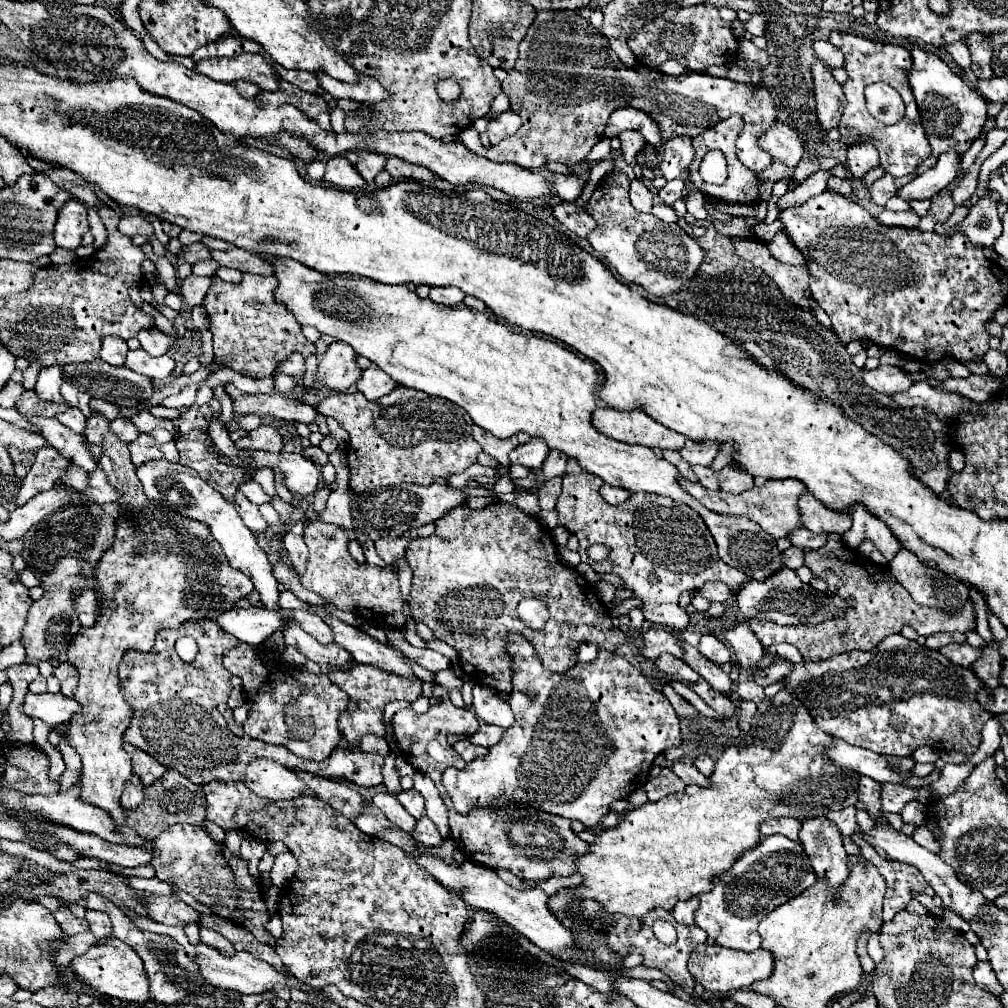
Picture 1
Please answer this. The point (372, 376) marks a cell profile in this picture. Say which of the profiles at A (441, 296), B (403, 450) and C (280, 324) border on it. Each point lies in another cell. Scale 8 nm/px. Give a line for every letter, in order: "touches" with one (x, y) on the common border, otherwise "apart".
A: apart
B: touches (372, 400)
C: apart

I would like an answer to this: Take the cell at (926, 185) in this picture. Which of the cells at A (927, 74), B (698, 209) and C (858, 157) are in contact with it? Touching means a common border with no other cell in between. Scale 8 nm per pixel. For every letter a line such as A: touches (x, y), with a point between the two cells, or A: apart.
A: touches (937, 157)
B: apart
C: apart

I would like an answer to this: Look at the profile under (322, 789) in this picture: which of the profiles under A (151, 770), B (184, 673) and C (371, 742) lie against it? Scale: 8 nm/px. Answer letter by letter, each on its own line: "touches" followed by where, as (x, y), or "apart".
A: apart
B: touches (311, 773)
C: apart

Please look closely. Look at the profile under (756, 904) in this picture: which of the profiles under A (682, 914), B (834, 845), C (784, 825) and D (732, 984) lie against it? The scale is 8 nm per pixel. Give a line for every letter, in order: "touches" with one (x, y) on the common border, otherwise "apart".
A: touches (695, 909)
B: touches (808, 859)
C: touches (783, 836)
D: touches (735, 948)

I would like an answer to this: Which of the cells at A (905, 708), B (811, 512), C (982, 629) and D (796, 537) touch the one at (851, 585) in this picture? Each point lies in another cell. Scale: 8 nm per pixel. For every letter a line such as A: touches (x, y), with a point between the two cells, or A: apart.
A: touches (853, 651)
B: touches (834, 533)
C: touches (975, 613)
D: touches (818, 548)

